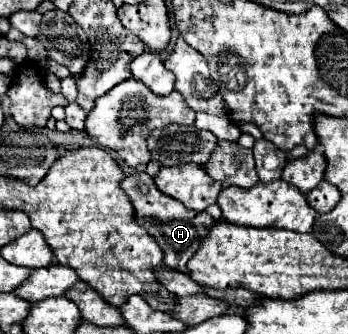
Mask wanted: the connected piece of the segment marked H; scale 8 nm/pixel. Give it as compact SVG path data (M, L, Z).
M151 178L151 204L149 208L143 206L135 206L135 220L153 236L153 240L157 238L157 244L163 250L163 262L169 268L175 268L183 274L187 274L187 262L189 258L197 252L197 248L201 246L201 240L209 234L211 226L215 224L215 220L207 214L207 212L193 212L187 210L181 202L161 194L155 186L153 186L153 178Z

